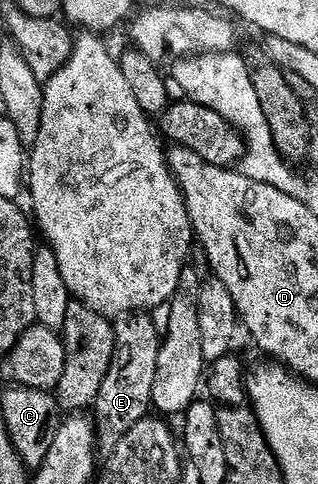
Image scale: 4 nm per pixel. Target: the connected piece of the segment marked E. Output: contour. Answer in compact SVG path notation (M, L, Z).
M148 312L130 313L116 322L115 355L107 379L97 396L97 404L91 410L97 430L97 448L102 458L108 459L123 443L123 435L135 427L144 417L150 416L152 387L158 368L162 335L155 329L155 323Z

